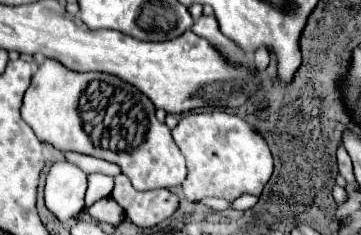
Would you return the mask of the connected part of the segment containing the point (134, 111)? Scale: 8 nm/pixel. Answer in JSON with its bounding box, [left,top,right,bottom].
[22,58,186,190]

